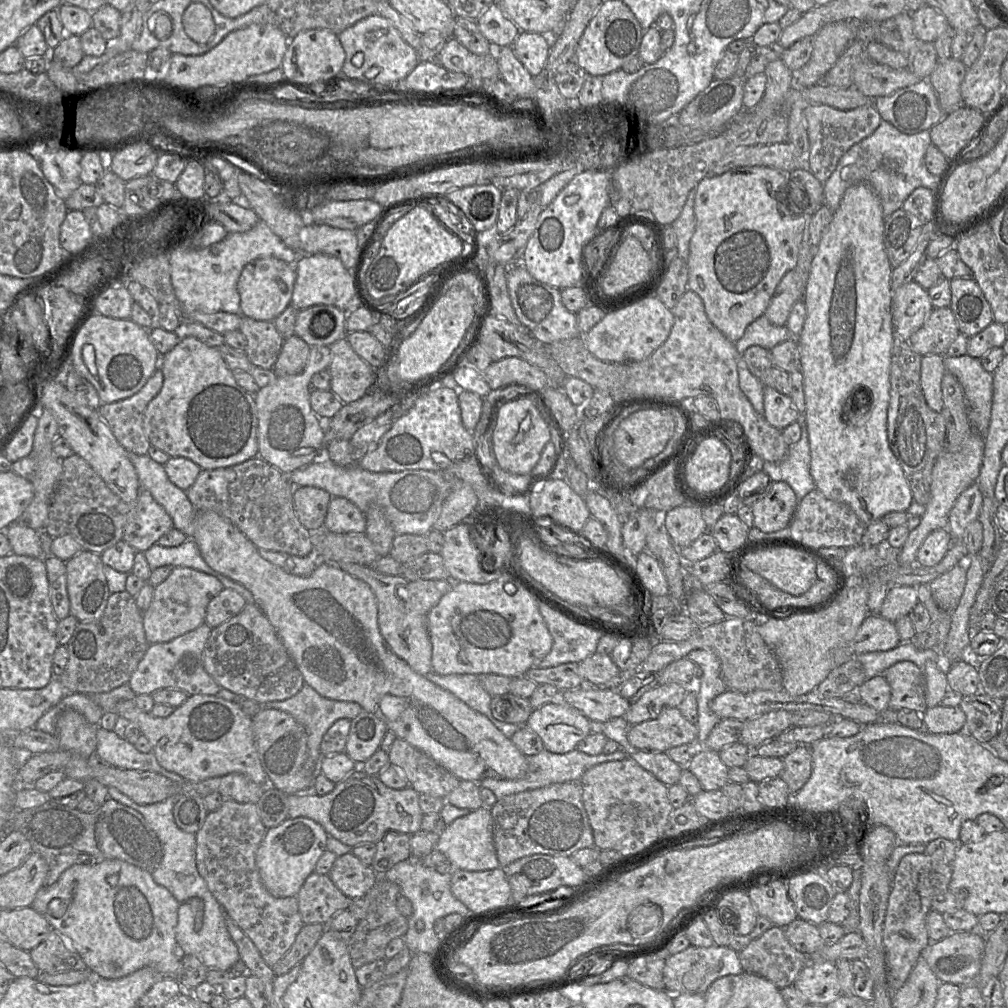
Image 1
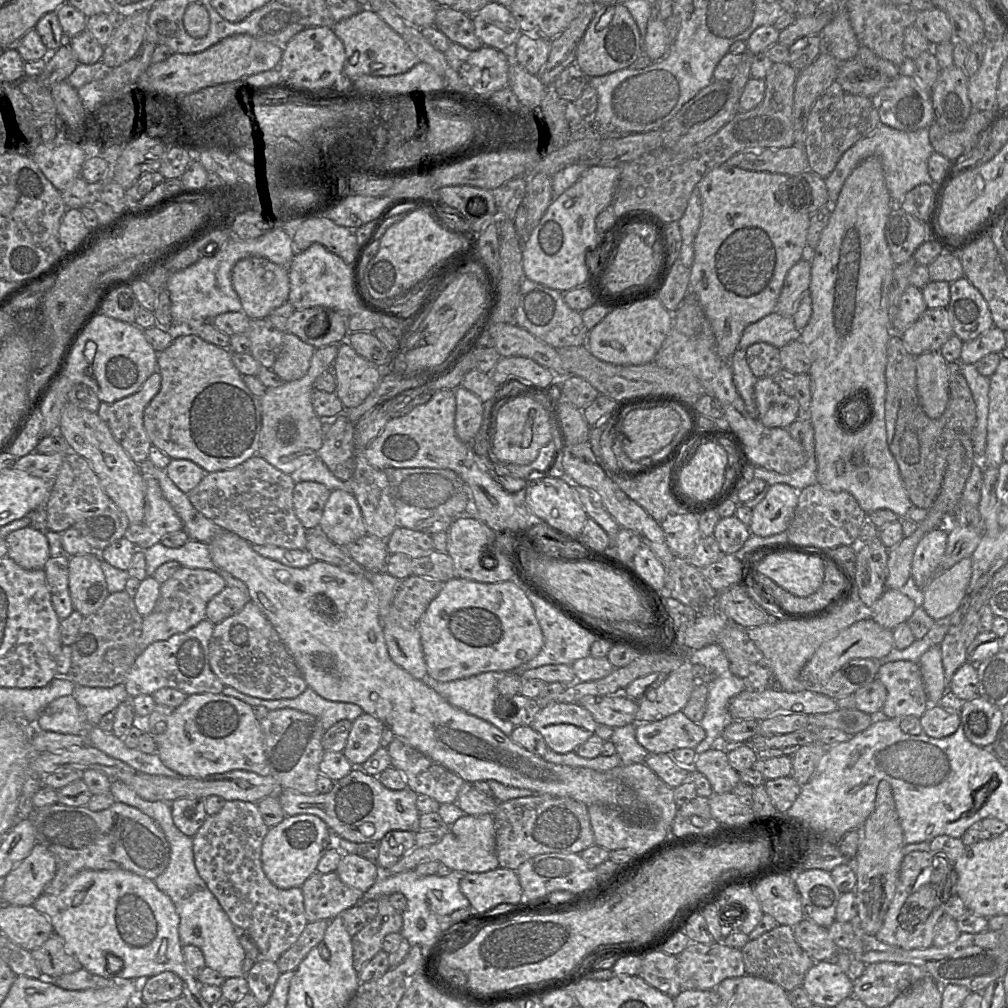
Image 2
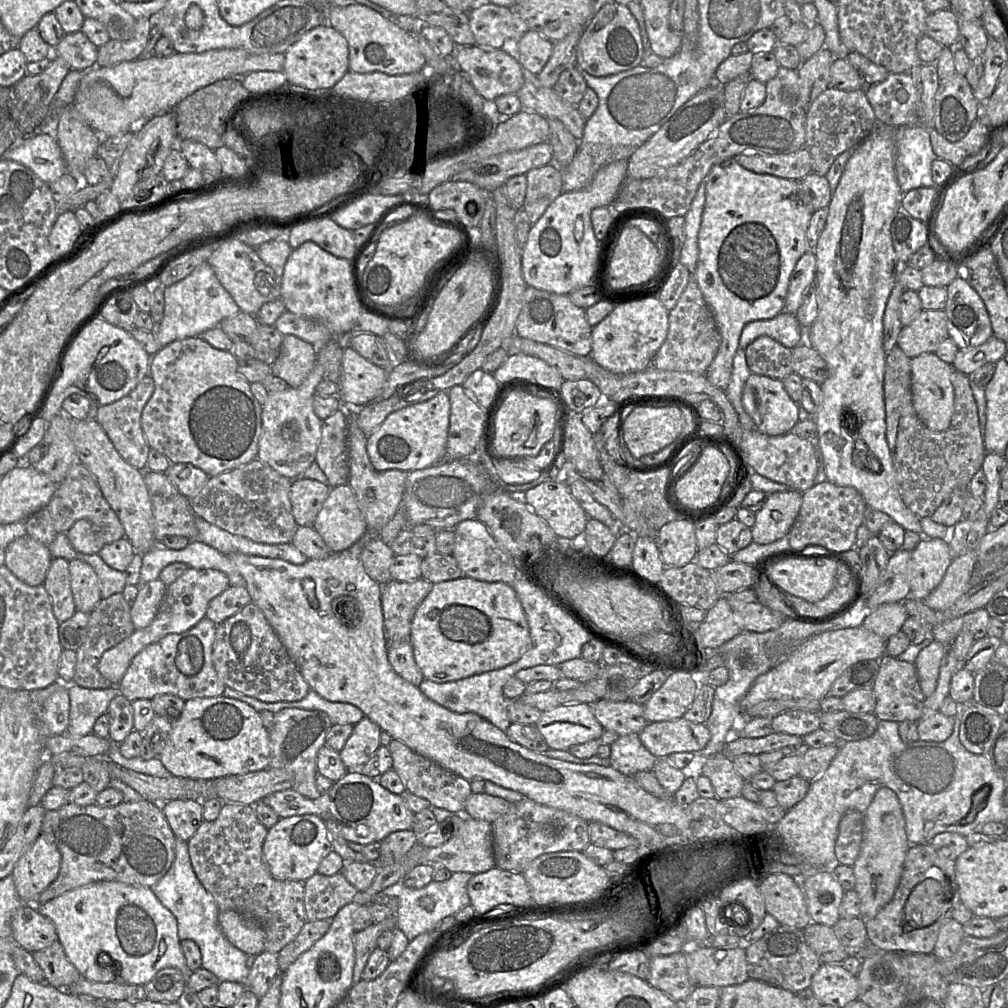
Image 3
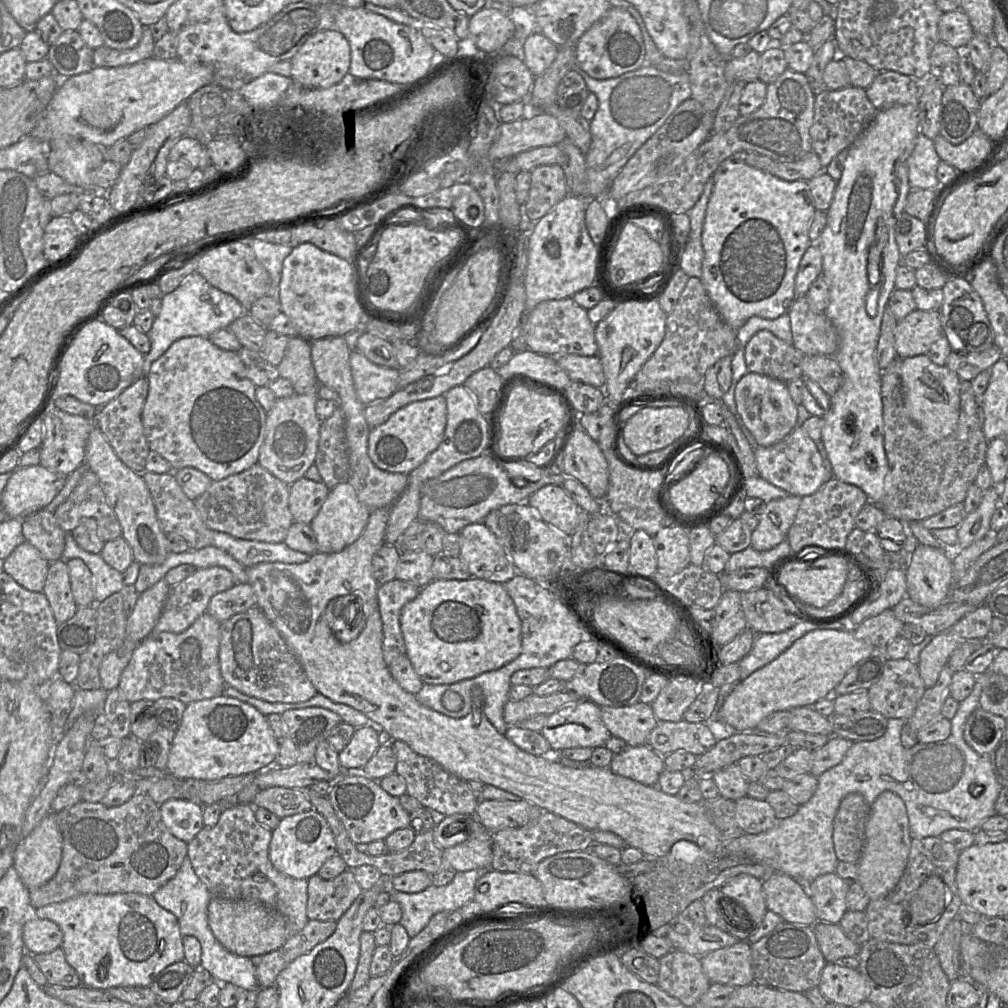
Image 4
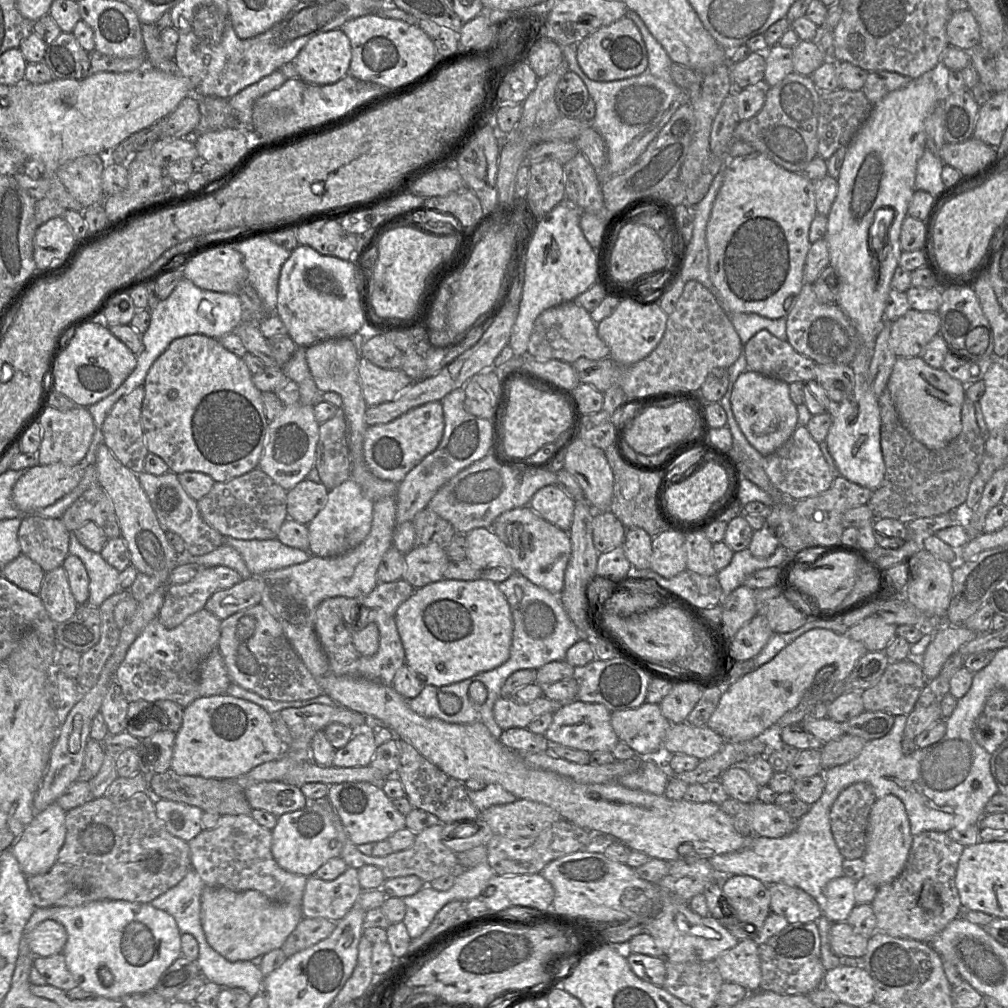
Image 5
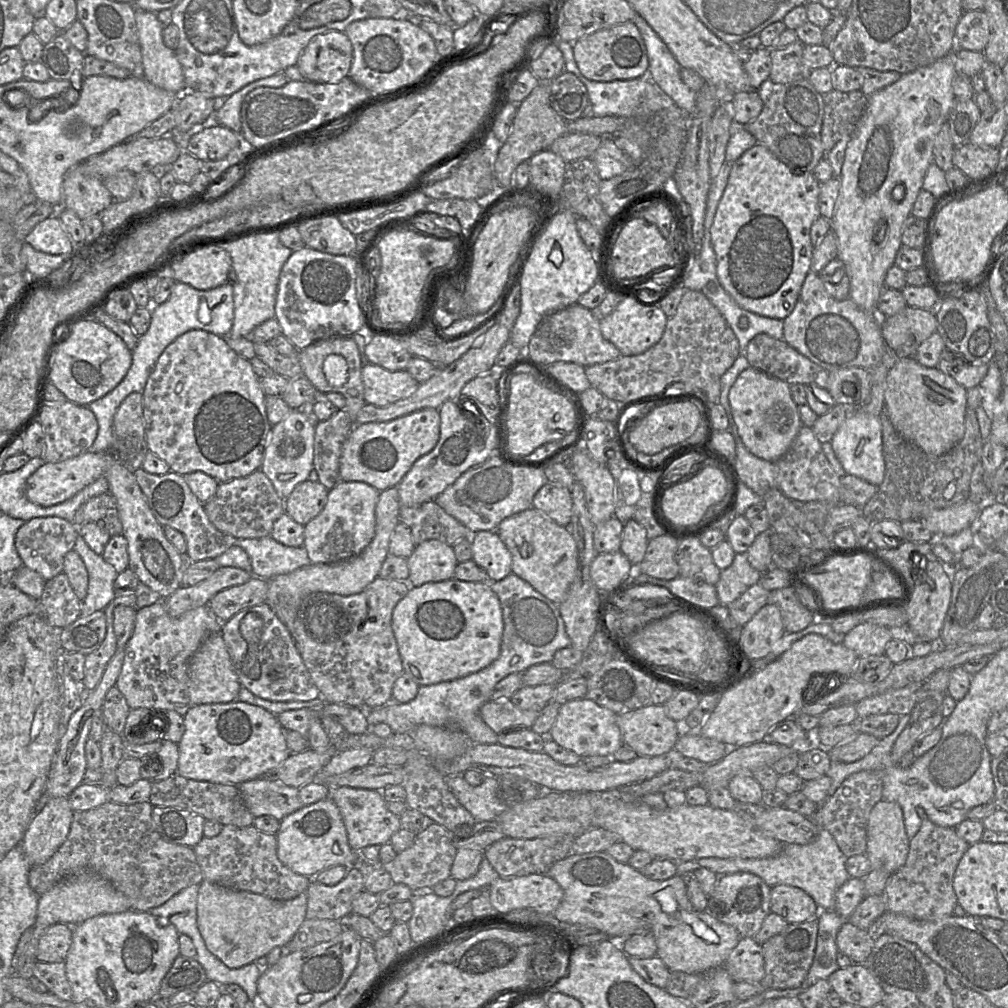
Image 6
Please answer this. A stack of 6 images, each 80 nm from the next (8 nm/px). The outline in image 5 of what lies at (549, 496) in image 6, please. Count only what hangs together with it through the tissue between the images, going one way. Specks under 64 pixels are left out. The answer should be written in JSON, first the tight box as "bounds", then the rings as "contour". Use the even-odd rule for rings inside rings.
{"bounds":[529,485,575,531],"contour":[[[557,485],[539,489],[529,502],[539,516],[564,531],[569,531],[575,509],[575,501]]]}

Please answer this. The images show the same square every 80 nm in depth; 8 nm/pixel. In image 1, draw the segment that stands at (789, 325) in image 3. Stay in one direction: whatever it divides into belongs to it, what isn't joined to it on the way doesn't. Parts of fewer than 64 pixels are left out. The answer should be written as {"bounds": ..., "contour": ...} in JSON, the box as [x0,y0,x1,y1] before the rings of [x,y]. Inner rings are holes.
{"bounds":[735,314,795,354],"contour":[[[763,314],[747,326],[743,336],[735,342],[735,346],[740,354],[743,354],[747,348],[753,345],[771,350],[777,344],[790,338],[795,337],[792,337],[786,325],[774,325]]]}

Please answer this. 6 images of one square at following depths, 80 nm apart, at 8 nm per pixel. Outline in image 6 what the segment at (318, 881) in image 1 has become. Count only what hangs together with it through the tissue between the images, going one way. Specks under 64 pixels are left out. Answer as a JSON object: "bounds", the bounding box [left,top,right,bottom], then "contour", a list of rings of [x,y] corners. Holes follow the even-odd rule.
{"bounds":[306,867,365,921],"contour":[[[360,867],[348,868],[346,876],[336,885],[327,886],[311,879],[307,889],[306,919],[328,919],[340,921],[352,913],[352,902],[357,894],[364,891],[365,871]]]}

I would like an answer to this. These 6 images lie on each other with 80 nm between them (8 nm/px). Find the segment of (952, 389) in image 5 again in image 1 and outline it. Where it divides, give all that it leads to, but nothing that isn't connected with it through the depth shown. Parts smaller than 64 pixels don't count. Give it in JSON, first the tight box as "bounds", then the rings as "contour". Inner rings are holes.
{"bounds":[920,354,946,413],"contour":[[[937,354],[923,356],[920,371],[921,388],[926,403],[933,411],[939,413],[943,408],[941,382],[946,372],[943,356]]]}

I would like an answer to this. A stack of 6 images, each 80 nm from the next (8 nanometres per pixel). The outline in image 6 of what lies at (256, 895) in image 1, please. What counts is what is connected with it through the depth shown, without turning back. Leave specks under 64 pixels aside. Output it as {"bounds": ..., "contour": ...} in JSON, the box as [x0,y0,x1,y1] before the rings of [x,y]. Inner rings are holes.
{"bounds":[193,825,311,900],"contour":[[[224,825],[215,837],[203,837],[193,847],[204,880],[236,890],[257,893],[274,900],[291,900],[307,891],[311,879],[290,870],[277,857],[276,834],[259,831],[254,825]]]}

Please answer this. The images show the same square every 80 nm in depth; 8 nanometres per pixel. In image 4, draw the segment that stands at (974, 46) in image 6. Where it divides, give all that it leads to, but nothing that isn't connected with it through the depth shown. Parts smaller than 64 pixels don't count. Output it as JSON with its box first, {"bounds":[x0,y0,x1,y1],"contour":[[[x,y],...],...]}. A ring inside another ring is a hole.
{"bounds":[938,9,975,51],"contour":[[[960,9],[942,14],[938,33],[940,41],[963,51],[975,34],[968,16]]]}

